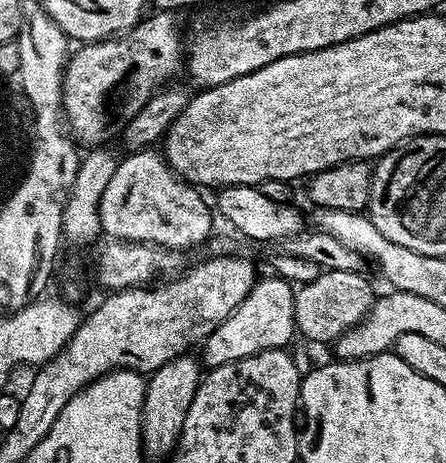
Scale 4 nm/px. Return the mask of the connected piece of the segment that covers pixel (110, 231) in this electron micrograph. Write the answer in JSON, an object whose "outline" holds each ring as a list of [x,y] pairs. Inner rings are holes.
{"outline":[[[159,150],[133,151],[125,154],[106,185],[100,202],[100,230],[109,240],[126,243],[153,243],[171,251],[187,252],[188,247],[207,244],[212,231],[214,211],[193,184],[172,170]]]}

